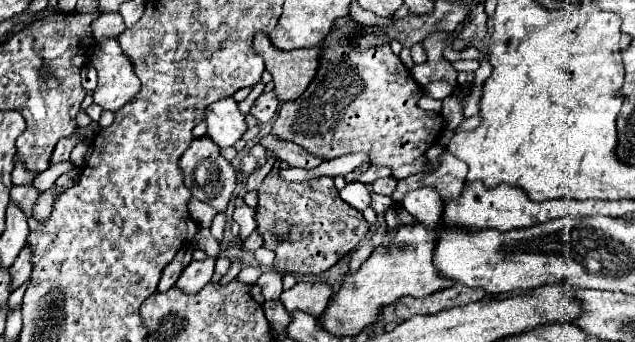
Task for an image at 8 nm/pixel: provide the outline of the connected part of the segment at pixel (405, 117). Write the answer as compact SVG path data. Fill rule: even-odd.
M351 17L337 19L335 31L331 31L331 35L323 41L323 59L319 65L319 73L299 99L283 103L271 133L275 133L277 139L301 145L309 153L323 159L335 159L347 153L365 151L371 155L371 165L391 167L395 179L405 179L409 175L423 173L427 169L425 151L441 135L443 117L439 113L423 111L417 107L417 101L425 95L423 87L415 83L411 71L401 63L401 59L391 51L387 43L361 51L353 45L357 35L359 25Z

